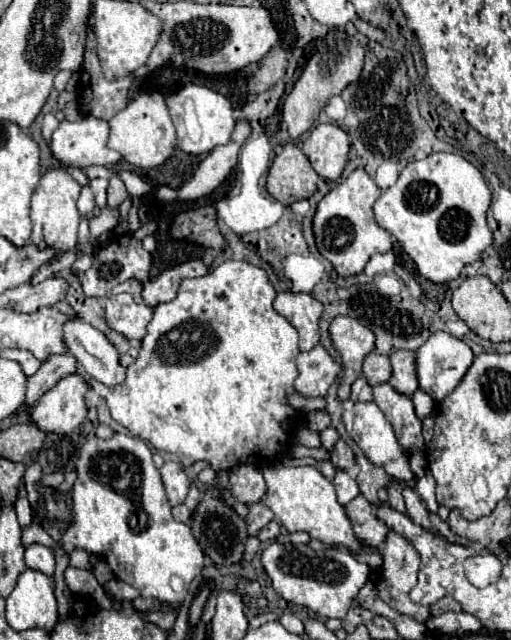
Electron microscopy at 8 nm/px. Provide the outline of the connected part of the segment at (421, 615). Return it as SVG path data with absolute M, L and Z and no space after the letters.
M390 531L386 541L384 541L384 547L380 549L380 555L384 557L384 567L382 567L382 575L380 575L380 583L378 583L378 595L380 599L384 599L392 609L400 611L400 613L406 613L410 617L414 617L416 621L424 623L428 621L428 617L434 617L438 613L446 613L446 611L456 611L460 613L462 607L452 599L452 597L442 597L438 603L432 605L432 613L428 607L422 607L422 605L414 605L408 597L408 589L412 589L416 585L416 573L418 573L418 565L420 565L420 555L416 553L416 549L398 533Z

